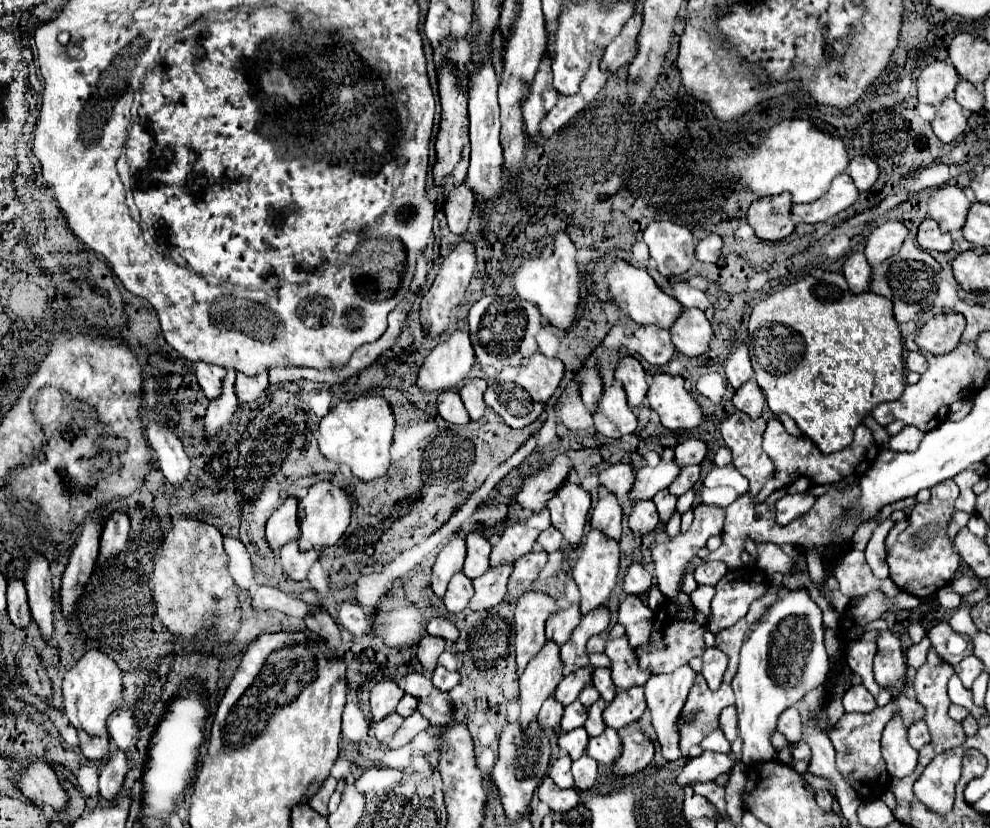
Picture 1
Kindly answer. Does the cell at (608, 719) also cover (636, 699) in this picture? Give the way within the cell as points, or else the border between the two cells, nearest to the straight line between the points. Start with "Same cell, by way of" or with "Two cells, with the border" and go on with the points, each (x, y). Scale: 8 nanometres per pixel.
Same cell, by way of (623, 711)

